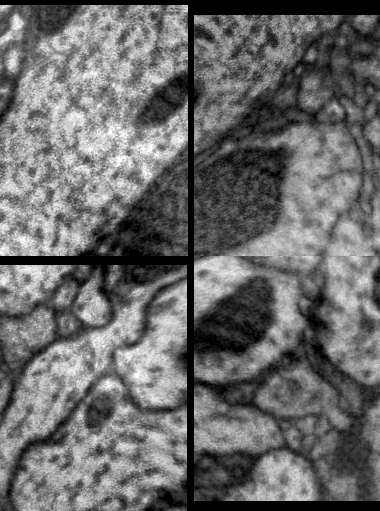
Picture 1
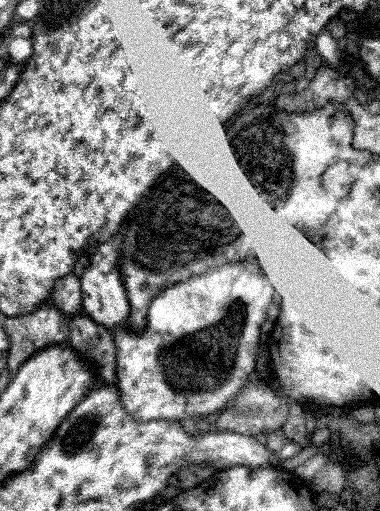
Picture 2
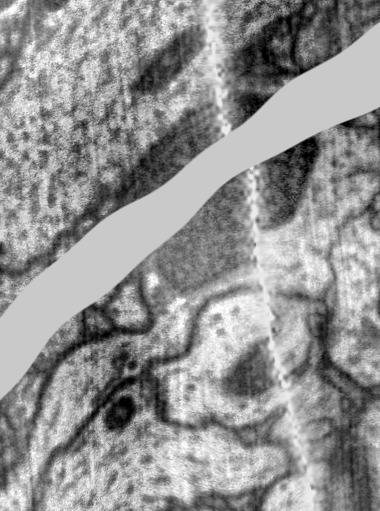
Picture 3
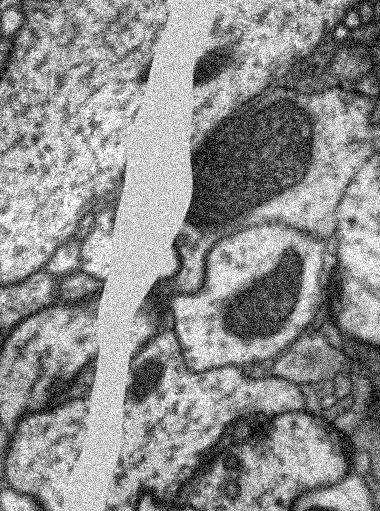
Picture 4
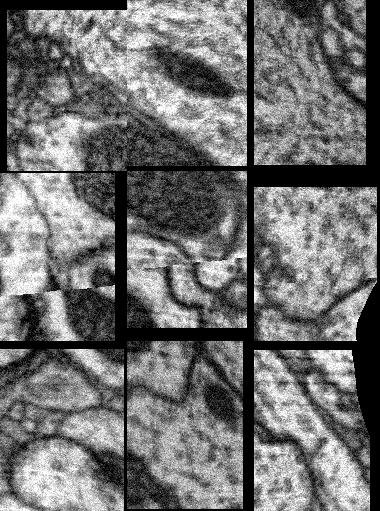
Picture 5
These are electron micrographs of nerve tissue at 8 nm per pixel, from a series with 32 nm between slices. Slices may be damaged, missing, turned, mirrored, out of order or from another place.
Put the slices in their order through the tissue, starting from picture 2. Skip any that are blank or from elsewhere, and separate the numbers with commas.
2, 4, 5, 1, 3

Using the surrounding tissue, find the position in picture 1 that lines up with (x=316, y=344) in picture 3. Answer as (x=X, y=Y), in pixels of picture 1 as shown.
(x=310, y=331)

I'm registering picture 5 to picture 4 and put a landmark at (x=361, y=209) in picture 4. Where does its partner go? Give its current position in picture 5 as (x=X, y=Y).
(x=22, y=225)

